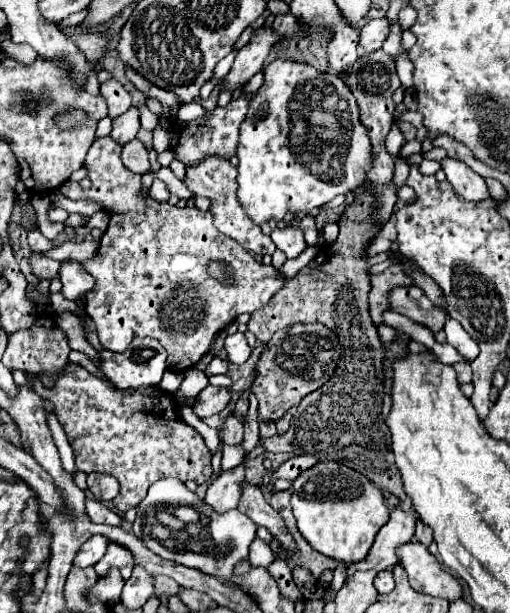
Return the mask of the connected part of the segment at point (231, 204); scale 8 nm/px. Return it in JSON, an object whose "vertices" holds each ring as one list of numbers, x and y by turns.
{"vertices":[[209,157,207,161,203,161,201,165,195,167,187,167,187,177,185,177,185,185,195,193,195,195,203,195,211,201,209,213,213,215,213,225,227,237,239,241,249,253,253,255,271,255,277,247,271,241,269,235,265,235,261,231,259,225,255,225,251,221,251,217,247,217,247,213,243,213,243,207,239,205,239,199,235,197,237,193,237,167,233,167,227,159,221,157]]}

